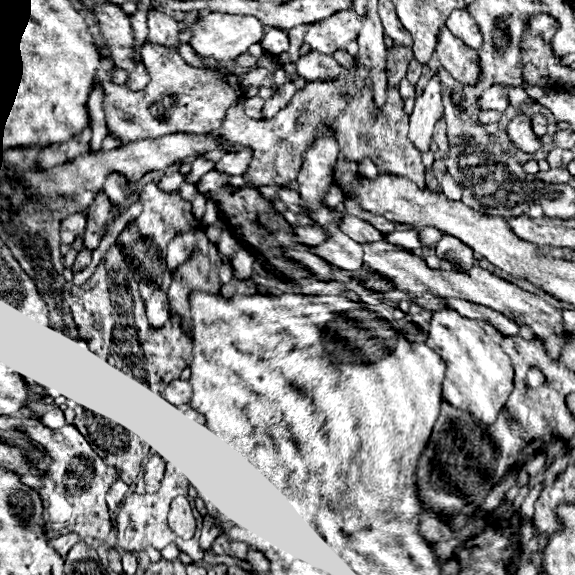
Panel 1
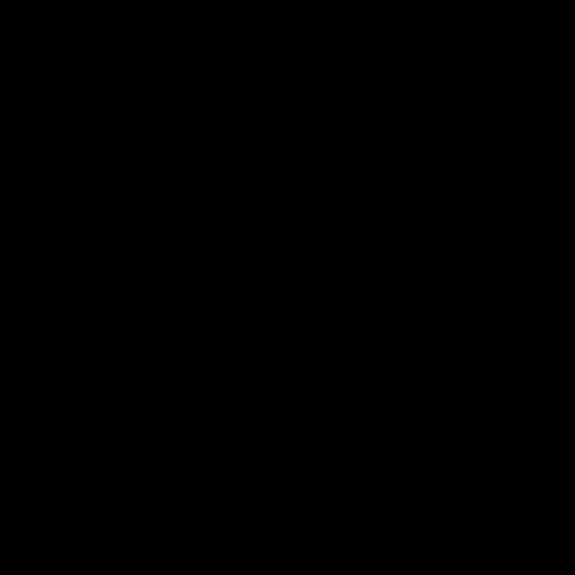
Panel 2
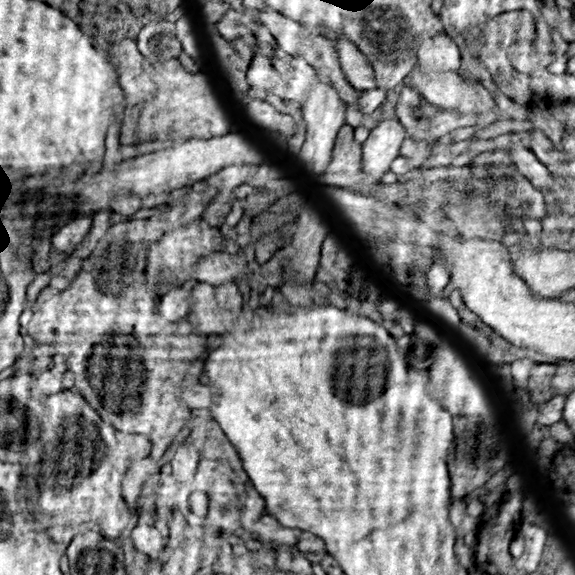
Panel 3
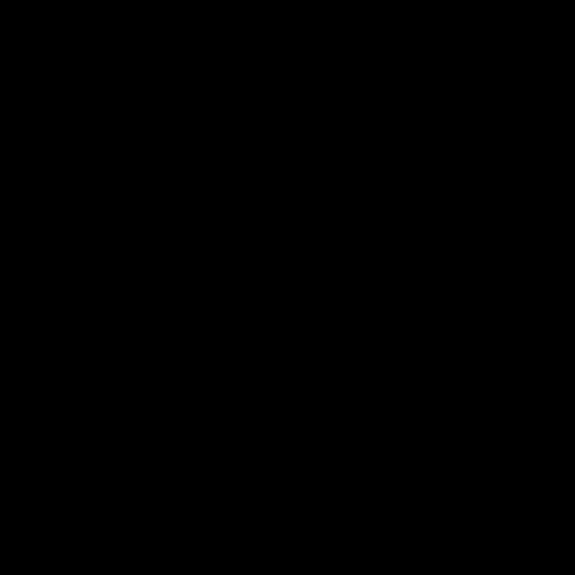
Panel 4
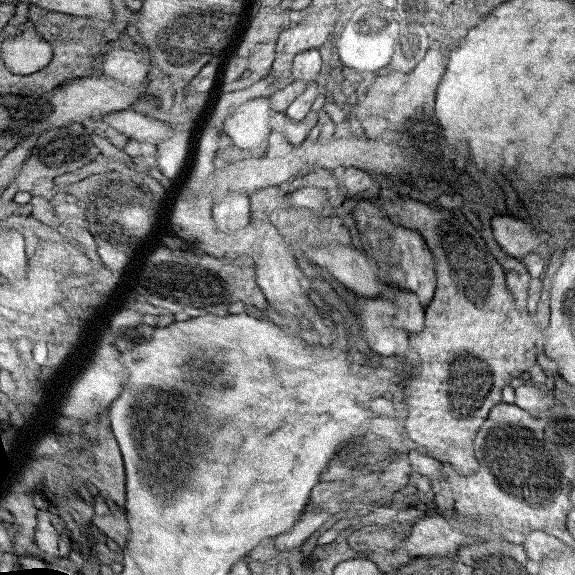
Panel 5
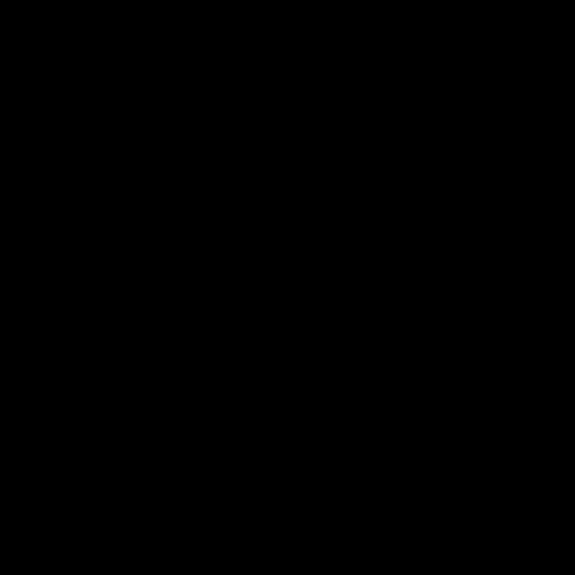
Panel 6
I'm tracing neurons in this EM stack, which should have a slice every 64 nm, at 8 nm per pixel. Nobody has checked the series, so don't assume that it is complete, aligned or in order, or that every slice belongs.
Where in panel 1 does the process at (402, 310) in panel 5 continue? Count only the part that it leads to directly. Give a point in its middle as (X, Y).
(158, 312)

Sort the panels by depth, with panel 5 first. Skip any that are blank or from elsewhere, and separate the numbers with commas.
5, 3, 1

